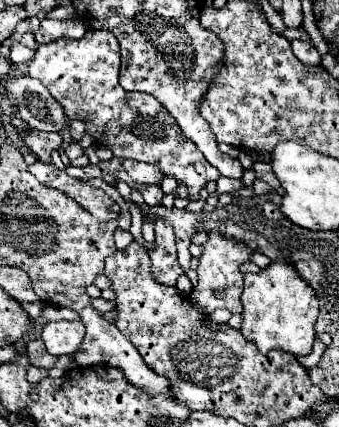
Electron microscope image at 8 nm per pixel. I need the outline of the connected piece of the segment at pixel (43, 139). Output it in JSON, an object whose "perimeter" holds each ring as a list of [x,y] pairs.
{"perimeter":[[[28,130],[26,134],[20,134],[20,138],[24,140],[24,144],[30,148],[30,152],[34,152],[42,162],[50,164],[50,154],[52,150],[60,148],[62,144],[62,136],[60,134],[50,134],[50,132],[38,132],[38,130]]]}

